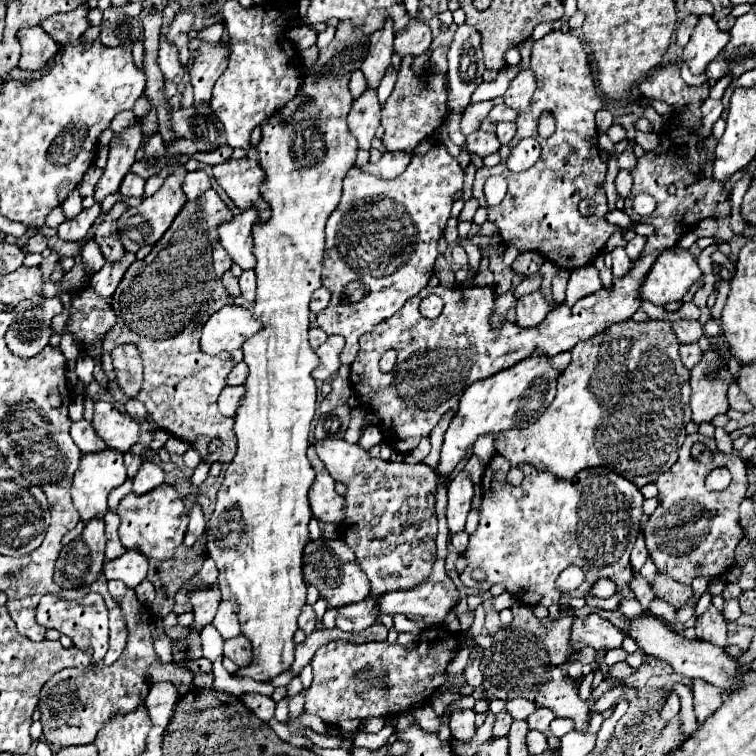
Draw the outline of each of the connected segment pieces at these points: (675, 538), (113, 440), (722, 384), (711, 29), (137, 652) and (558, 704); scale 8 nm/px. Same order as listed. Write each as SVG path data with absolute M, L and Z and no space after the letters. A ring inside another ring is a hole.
M692 434L692 436L686 436L686 442L684 446L680 448L680 458L678 462L664 474L658 476L656 484L658 484L658 508L654 510L654 514L648 518L646 526L642 528L644 532L644 538L646 538L646 546L648 546L648 552L650 552L650 558L654 560L658 572L662 574L670 574L674 580L682 582L682 584L690 584L696 576L702 576L706 580L710 578L716 578L720 576L724 570L728 570L734 562L734 548L736 544L742 540L742 528L740 528L740 522L738 522L738 506L740 502L744 500L746 496L746 488L748 488L748 480L746 480L746 464L742 462L742 458L738 454L732 454L732 456L726 456L722 452L714 452L714 462L710 464L698 464L692 460L690 456L690 446L692 446L692 440L704 440L704 442L712 442L708 438L704 438L702 434ZM714 468L728 468L730 474L732 474L732 482L730 486L724 490L724 492L712 492L712 490L706 490L706 476L714 470ZM686 510L708 510L706 516L702 516L700 520L694 520L692 522L692 512L686 512Z
M98 400L94 402L94 418L92 424L98 436L114 450L130 450L138 444L140 438L140 422L118 412L112 402Z
M714 344L708 346L708 350L702 352L700 364L692 368L690 386L692 386L692 420L696 424L712 422L714 416L726 414L728 410L728 386L734 382L726 362L718 354L718 348Z
M704 14L700 16L700 22L694 28L692 38L684 48L682 62L688 64L694 74L702 74L708 62L712 62L724 50L726 44L728 44L728 32L720 30L716 20Z
M110 580L108 590L112 598L120 604L128 622L126 652L122 652L122 656L112 666L98 664L86 670L66 668L46 682L46 686L40 692L38 704L38 710L42 712L40 722L44 726L46 742L58 748L92 744L98 730L110 720L112 710L124 714L132 712L140 704L140 700L146 698L150 688L146 682L146 668L158 658L150 636L150 612L138 602L134 590L128 588L126 584Z
M516 602L512 606L514 620L510 626L500 628L492 638L494 644L484 650L480 670L484 674L484 688L488 698L514 700L526 698L538 706L546 706L558 718L570 718L576 722L576 730L588 728L588 702L578 698L574 680L562 676L562 666L572 656L570 652L570 628L574 622L572 612L560 612L556 620L536 618L530 606Z

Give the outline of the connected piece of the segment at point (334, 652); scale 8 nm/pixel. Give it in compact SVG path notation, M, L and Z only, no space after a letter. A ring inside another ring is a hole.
M446 634L442 640L432 642L428 638L420 640L420 644L414 650L408 650L404 646L400 646L398 642L332 642L332 644L324 644L316 650L314 658L312 658L312 668L314 668L314 680L312 686L306 690L306 712L320 716L328 726L336 726L342 732L352 732L356 730L366 718L372 716L398 716L402 712L406 712L408 708L412 708L418 702L426 702L430 700L430 696L442 688L446 682L454 682L456 686L464 684L464 674L450 678L446 674L446 666L452 662L452 658L456 656L454 652L458 650L458 640L456 636ZM382 672L388 672L388 682L390 688L384 690L382 684Z

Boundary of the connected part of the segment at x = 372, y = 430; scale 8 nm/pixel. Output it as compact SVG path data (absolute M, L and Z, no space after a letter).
M368 424L368 426L364 428L364 434L362 434L358 446L364 448L364 450L370 450L372 446L376 446L376 444L380 444L380 442L382 442L380 426L378 426L378 424Z

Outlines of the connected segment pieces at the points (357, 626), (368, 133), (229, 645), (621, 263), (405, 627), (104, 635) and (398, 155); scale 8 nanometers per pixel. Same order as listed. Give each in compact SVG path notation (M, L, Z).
M368 598L368 600L362 600L358 604L348 604L344 608L338 608L338 614L336 614L336 626L340 630L346 630L346 632L362 632L366 630L368 626L372 626L378 618L376 614L376 600L378 598Z
M366 90L352 106L348 114L348 126L354 138L358 140L358 146L362 150L370 150L370 142L374 138L376 128L380 126L380 110L376 90Z
M244 636L226 640L224 642L224 656L234 660L238 666L244 666L252 660L252 646L248 640L244 640Z
M624 248L612 250L612 272L614 276L624 276L632 268L632 260L628 260Z
M396 614L396 616L394 616L394 628L396 628L398 632L412 632L412 634L420 634L420 632L424 630L422 624L418 624L418 622L402 616L402 614Z
M90 592L84 598L74 602L66 602L60 596L48 594L40 600L36 608L36 620L46 628L54 628L60 634L66 634L80 650L94 648L96 654L102 654L108 650L108 610L106 610L104 598L96 592Z
M384 152L384 156L376 164L366 164L360 170L362 172L366 170L368 174L374 174L384 180L392 180L406 170L410 160L412 160L412 154L406 154L406 152Z

